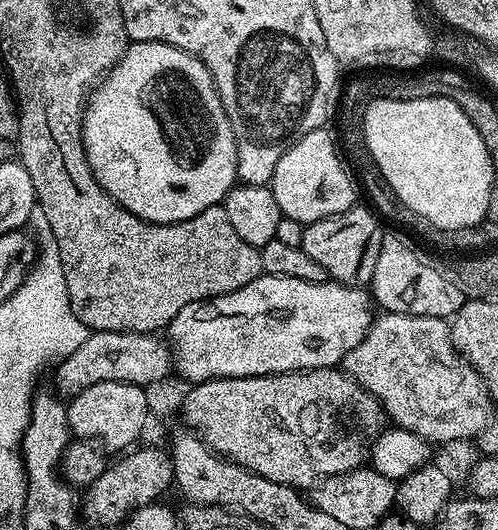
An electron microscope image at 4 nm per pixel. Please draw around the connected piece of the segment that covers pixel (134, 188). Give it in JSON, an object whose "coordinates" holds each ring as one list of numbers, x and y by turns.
{"coordinates":[[155,41,130,42,125,55,115,64,113,70,97,84,87,100,85,117,81,121,81,141,85,145,85,162,92,169,95,181,99,181,101,188,118,205,127,209,135,217,145,220,146,223,187,221,191,217,203,213,203,209,211,209,224,204,225,194,238,182,235,133,231,129,231,121,227,117,223,101,219,97,217,86,213,84,213,78,207,69,207,65,203,65,203,61,199,61,191,53,166,43,156,43]]}

